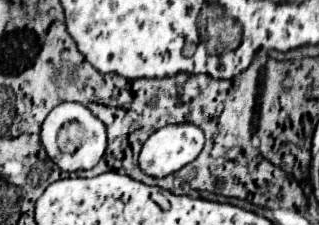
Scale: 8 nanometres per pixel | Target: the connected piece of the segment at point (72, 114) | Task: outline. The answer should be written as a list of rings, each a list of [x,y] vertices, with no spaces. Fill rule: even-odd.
[[[76,102],[58,104],[44,120],[40,138],[42,138],[42,144],[46,146],[48,156],[66,172],[94,168],[98,160],[104,156],[106,146],[108,146],[104,122],[98,120],[86,106],[76,104]]]

